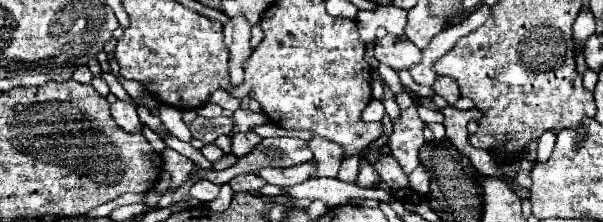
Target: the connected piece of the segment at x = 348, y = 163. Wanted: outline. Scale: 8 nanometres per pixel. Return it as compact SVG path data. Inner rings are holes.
M352 155L352 157L346 157L340 165L340 171L338 171L338 177L340 181L344 183L354 183L356 181L356 175L358 175L358 161L360 157L358 155Z

